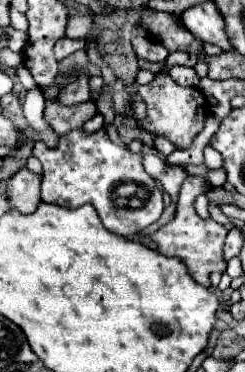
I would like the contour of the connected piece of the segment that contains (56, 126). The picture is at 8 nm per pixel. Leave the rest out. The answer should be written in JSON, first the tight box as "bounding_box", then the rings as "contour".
{"bounding_box":[43,98,97,134],"contour":[[[49,98],[49,100],[45,100],[43,120],[53,128],[55,134],[65,134],[73,128],[81,128],[83,122],[95,114],[97,114],[97,106],[93,102],[65,106],[65,104],[57,104],[57,100]]]}

